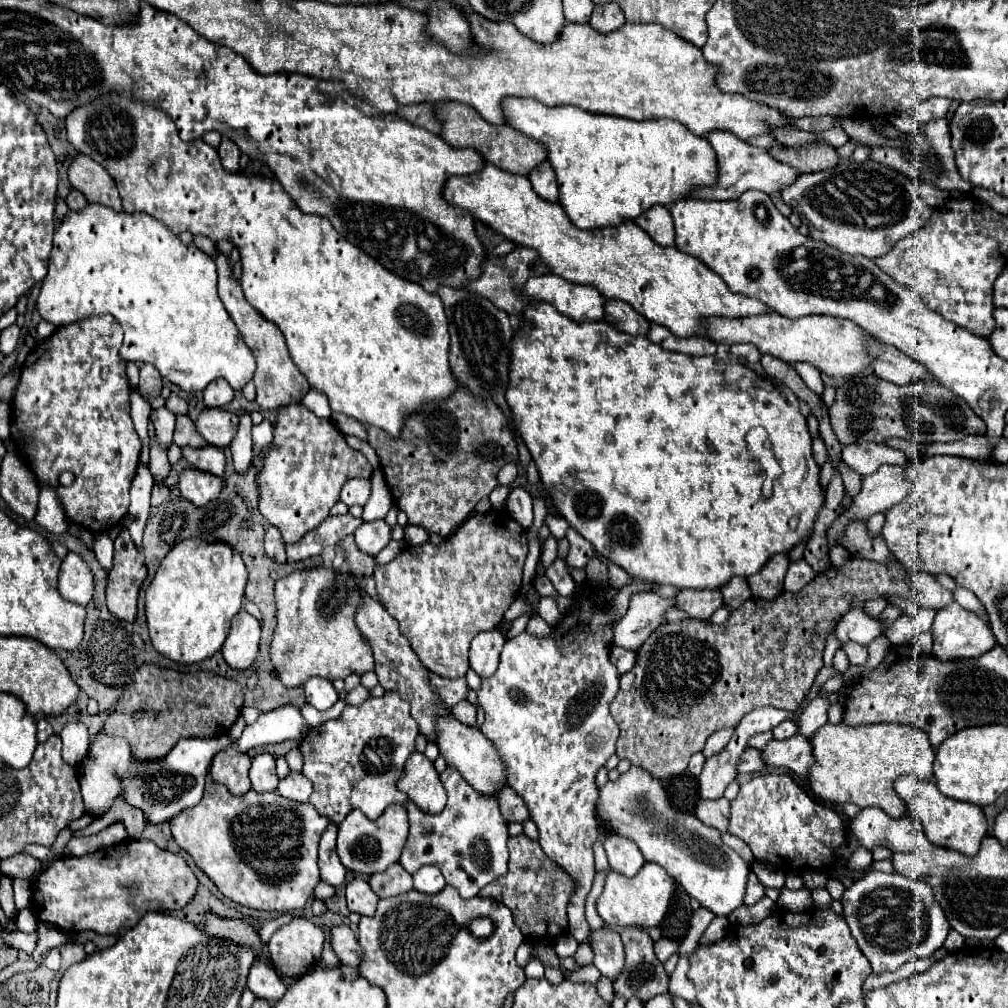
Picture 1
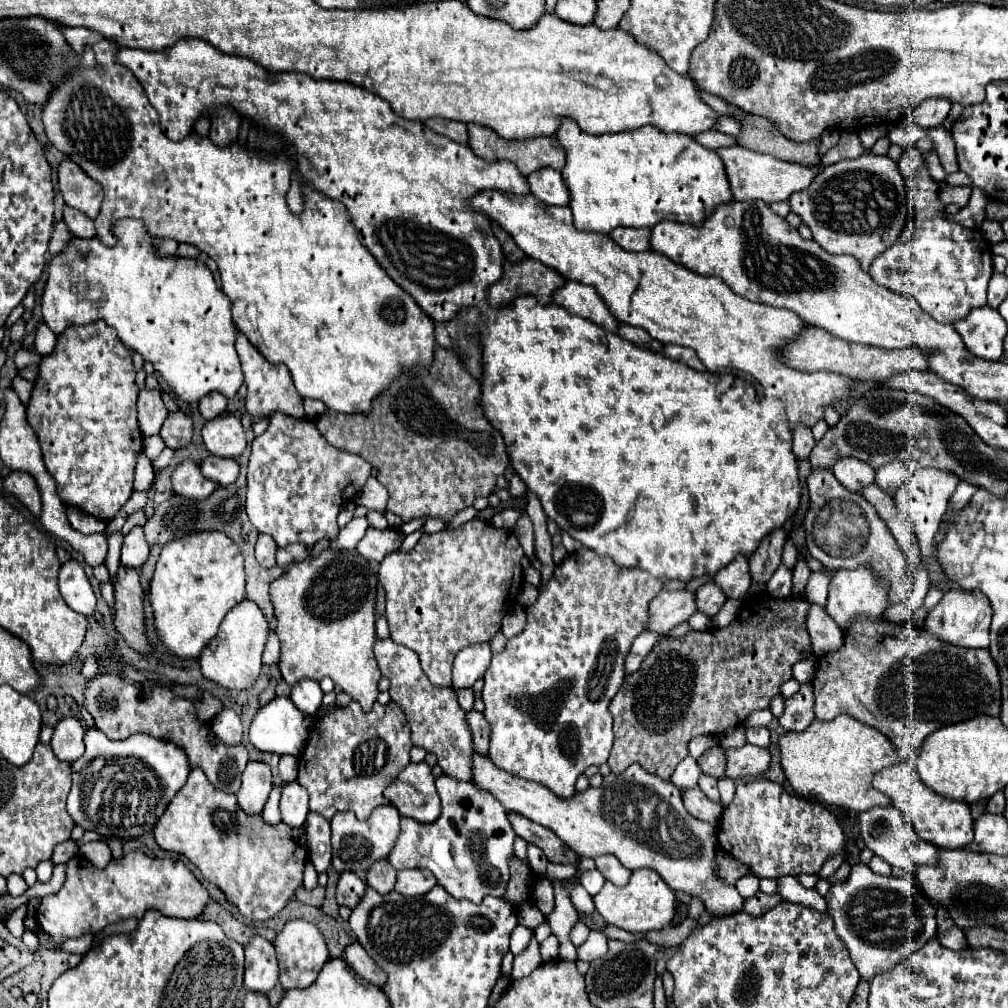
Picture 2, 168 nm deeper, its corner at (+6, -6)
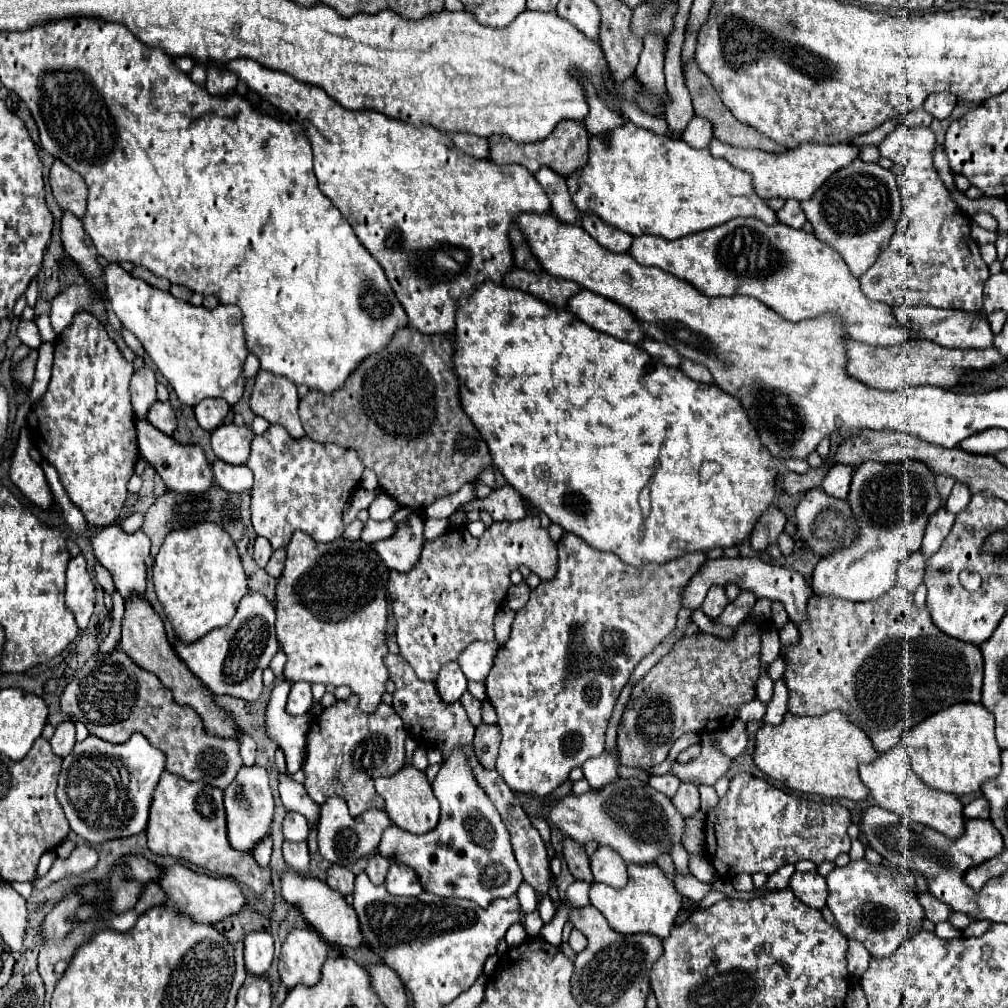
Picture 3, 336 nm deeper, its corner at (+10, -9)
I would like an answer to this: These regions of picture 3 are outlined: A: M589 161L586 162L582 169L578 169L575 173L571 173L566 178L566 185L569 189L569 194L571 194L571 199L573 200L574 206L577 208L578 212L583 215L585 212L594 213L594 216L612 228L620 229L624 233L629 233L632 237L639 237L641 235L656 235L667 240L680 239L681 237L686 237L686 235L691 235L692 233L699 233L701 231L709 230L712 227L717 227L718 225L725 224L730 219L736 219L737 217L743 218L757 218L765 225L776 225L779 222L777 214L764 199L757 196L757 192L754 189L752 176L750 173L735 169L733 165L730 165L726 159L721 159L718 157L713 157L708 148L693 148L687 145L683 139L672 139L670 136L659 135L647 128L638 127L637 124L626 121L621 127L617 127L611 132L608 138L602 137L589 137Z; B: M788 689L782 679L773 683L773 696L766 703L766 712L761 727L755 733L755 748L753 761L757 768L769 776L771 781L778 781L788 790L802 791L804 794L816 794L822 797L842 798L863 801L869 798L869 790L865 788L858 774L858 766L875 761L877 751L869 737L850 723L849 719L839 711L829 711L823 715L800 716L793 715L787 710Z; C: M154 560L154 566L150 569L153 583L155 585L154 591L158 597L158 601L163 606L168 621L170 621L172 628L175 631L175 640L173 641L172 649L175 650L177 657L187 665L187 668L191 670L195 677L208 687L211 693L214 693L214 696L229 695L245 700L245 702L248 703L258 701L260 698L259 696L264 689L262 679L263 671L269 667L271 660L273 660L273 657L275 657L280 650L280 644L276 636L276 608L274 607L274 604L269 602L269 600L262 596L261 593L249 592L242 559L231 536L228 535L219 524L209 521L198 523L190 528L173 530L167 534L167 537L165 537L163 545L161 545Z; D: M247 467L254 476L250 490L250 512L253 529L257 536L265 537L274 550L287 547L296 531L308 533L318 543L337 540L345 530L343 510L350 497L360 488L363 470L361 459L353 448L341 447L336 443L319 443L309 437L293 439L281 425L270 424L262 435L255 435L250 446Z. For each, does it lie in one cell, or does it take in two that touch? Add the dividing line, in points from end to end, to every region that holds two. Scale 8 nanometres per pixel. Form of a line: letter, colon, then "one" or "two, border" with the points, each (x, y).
A: one
B: two, border (788, 712), (777, 723), (762, 722)
C: two, border (248, 591), (226, 624), (212, 628), (195, 640), (183, 640), (175, 635)
D: one

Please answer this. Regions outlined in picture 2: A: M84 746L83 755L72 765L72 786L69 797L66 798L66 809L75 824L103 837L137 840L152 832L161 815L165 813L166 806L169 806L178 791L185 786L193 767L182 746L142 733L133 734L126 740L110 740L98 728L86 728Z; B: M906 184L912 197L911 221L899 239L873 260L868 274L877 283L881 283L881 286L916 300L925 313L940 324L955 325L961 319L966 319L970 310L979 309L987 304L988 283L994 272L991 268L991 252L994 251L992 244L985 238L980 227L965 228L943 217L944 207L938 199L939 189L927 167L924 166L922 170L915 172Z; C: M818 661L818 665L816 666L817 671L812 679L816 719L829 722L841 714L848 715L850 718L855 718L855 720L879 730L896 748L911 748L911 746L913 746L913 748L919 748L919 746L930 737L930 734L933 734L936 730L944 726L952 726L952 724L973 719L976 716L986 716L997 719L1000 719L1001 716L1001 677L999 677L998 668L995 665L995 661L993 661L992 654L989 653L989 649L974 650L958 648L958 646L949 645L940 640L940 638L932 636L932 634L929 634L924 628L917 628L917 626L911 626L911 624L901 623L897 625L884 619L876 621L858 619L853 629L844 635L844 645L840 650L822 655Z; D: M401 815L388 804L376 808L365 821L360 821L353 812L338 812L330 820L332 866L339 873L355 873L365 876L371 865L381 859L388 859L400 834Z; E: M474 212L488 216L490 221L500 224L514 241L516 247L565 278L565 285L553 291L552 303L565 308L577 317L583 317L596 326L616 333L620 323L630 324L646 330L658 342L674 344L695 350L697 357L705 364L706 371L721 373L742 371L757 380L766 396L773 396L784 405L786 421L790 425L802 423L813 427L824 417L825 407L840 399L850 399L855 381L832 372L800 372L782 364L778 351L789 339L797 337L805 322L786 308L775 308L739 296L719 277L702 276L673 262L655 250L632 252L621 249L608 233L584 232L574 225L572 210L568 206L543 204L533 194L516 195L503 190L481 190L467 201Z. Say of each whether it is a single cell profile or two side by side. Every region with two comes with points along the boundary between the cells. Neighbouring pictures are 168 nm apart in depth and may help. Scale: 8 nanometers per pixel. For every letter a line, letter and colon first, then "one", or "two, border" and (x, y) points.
A: one
B: one
C: one
D: one
E: two, border (566, 281), (573, 280), (590, 284), (608, 311), (620, 322)

